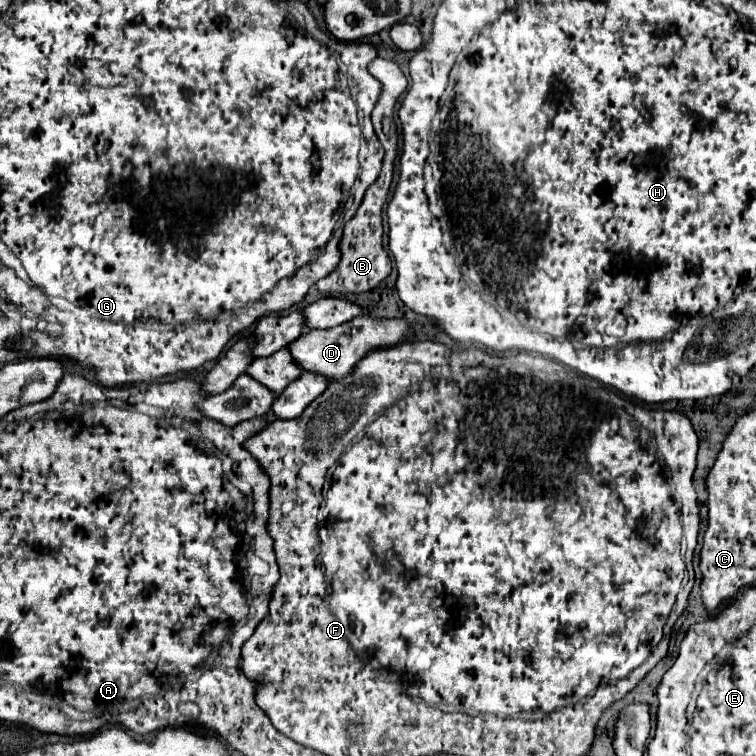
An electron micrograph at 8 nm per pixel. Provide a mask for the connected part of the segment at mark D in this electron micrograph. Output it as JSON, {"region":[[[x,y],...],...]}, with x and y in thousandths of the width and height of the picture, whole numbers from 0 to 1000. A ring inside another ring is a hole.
{"region":[[[471,418],[468,423],[450,429],[447,434],[407,437],[399,444],[394,444],[394,450],[381,455],[381,463],[384,463],[389,481],[399,484],[399,489],[421,492],[421,495],[439,497],[447,503],[447,500],[460,497],[466,492],[468,481],[474,476],[479,476],[484,471],[484,466],[489,466],[492,460],[497,460],[503,455],[524,455],[526,450],[532,450],[537,444],[537,439],[540,439],[537,423],[495,423],[495,421],[484,421],[484,418]]]}

